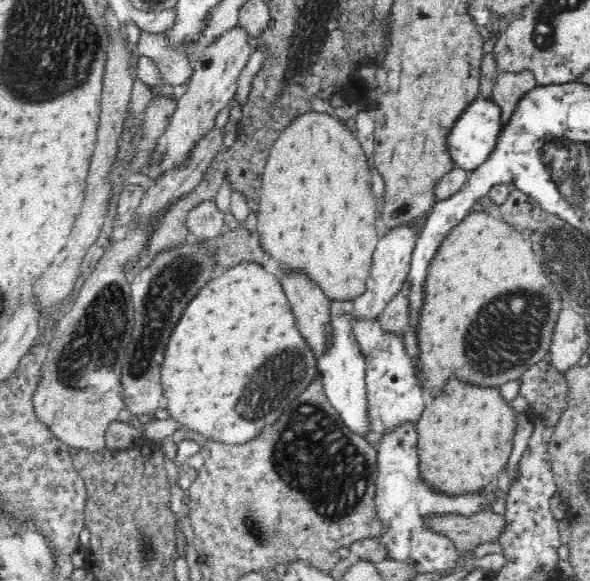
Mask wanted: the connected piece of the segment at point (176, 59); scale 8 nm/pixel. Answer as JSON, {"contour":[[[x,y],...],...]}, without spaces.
{"contour":[[[141,31],[136,54],[151,58],[169,84],[185,86],[194,74],[194,65],[190,62],[190,55],[183,49],[176,53],[176,48],[169,47],[165,43],[163,33],[152,35]]]}

